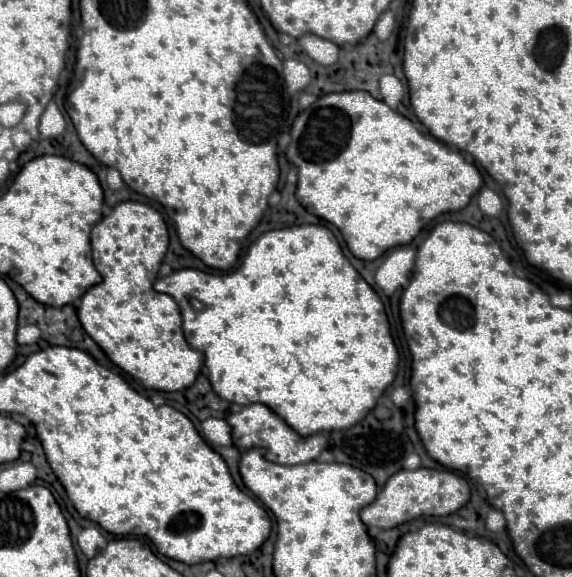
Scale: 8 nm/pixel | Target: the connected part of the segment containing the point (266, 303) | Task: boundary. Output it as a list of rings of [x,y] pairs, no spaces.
[[[305,224],[305,226],[289,226],[289,228],[271,230],[249,246],[245,260],[241,262],[241,266],[235,272],[229,272],[225,276],[215,276],[215,274],[207,274],[207,272],[201,272],[195,268],[187,268],[187,270],[173,272],[165,278],[159,278],[153,284],[153,288],[157,292],[169,294],[179,304],[185,340],[191,348],[203,352],[205,366],[209,368],[209,382],[213,386],[213,392],[219,398],[233,402],[233,404],[241,404],[241,406],[245,406],[249,402],[261,402],[261,404],[269,406],[279,418],[285,420],[285,424],[289,428],[293,428],[301,436],[313,436],[313,434],[331,432],[331,430],[347,430],[349,426],[355,426],[357,422],[361,422],[361,418],[365,418],[365,414],[369,410],[373,410],[379,396],[395,380],[399,354],[397,354],[393,338],[389,334],[389,322],[385,316],[385,308],[383,308],[379,296],[373,292],[373,288],[357,274],[357,270],[343,256],[335,234],[325,226]]]

